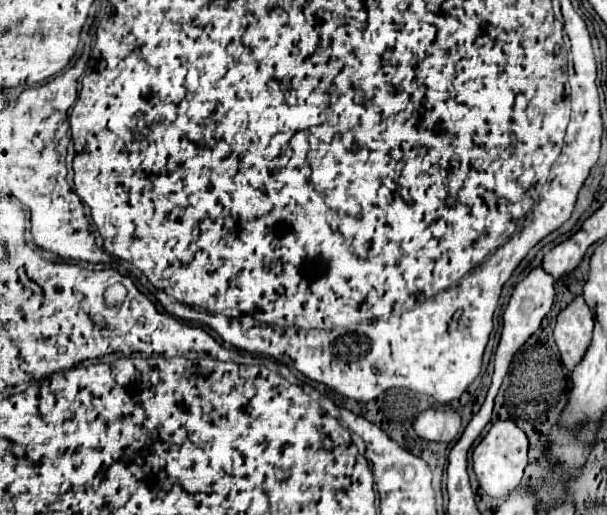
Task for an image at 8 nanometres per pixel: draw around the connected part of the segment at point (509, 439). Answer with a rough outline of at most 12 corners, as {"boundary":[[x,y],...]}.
{"boundary":[[496,422],[474,448],[472,468],[492,498],[522,480],[526,434]]}

